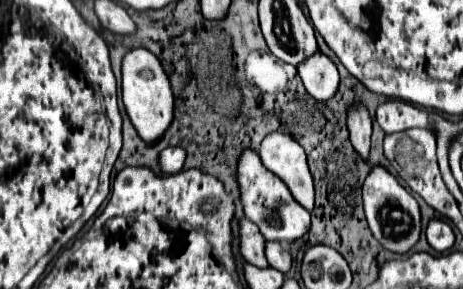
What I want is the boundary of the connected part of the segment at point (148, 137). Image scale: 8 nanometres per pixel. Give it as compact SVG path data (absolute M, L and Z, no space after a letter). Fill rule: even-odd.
M131 49L125 59L123 59L123 83L121 83L121 93L123 93L123 103L125 111L137 129L139 137L145 143L155 143L159 141L165 131L173 123L173 105L175 105L175 95L171 81L167 73L161 67L161 61L147 49Z

